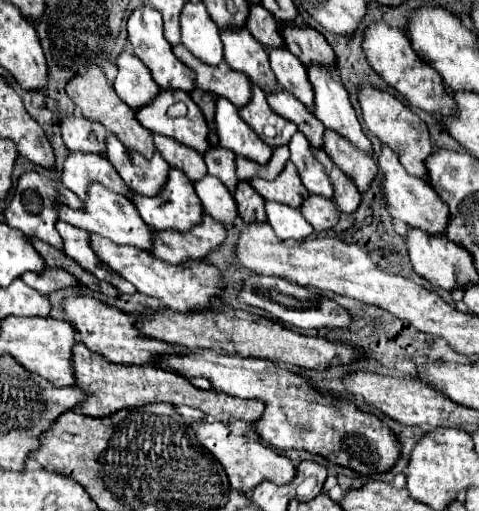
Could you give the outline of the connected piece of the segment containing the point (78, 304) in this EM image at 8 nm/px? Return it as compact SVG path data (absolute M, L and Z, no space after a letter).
M65 297L63 299L63 311L65 311L65 319L73 325L73 329L77 331L81 343L85 343L93 353L97 355L105 355L105 359L109 359L111 363L123 363L123 365L145 365L151 363L153 359L173 353L177 351L173 345L159 341L159 339L151 339L147 335L143 335L133 323L135 323L135 315L127 315L111 305L105 305L93 297Z

